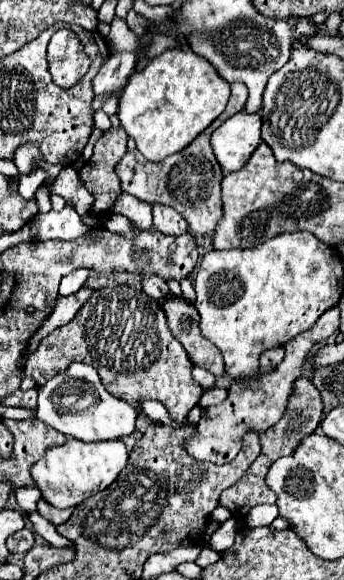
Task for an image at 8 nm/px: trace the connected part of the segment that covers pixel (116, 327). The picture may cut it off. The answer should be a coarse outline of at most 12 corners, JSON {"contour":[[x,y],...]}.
{"contour":[[93,293],[41,339],[25,377],[95,367],[137,413],[183,423],[203,395],[159,301]]}

